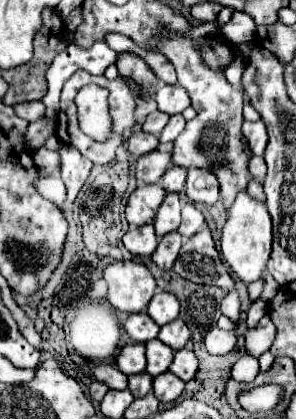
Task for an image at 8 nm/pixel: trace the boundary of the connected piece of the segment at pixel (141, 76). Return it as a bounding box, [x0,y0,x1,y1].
[115,52,157,100]

